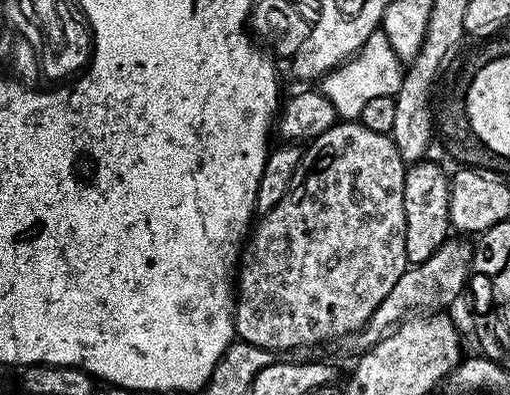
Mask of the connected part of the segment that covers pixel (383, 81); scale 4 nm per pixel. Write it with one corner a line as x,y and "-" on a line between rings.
378,29
349,61
325,74
319,83
319,91
335,107
338,118
358,120
367,101
381,96
396,96
404,77
403,63
390,45
385,32

